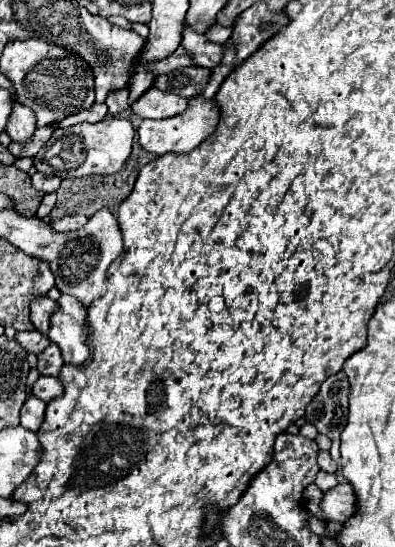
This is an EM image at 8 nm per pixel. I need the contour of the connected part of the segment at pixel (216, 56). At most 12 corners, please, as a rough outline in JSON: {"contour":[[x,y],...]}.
{"contour":[[185,27],[181,45],[199,67],[215,69],[223,45]]}

